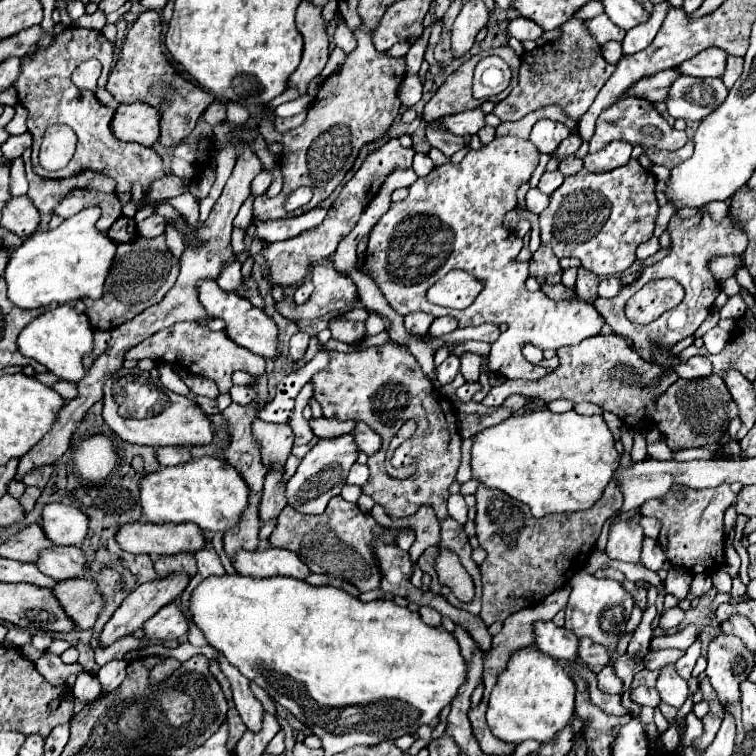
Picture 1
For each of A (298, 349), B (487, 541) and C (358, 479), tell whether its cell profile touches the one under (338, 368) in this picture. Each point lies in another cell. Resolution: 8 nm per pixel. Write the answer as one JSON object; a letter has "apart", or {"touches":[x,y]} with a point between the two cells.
{"A":"apart","B":{"touches":[481,588]},"C":{"touches":[369,475]}}

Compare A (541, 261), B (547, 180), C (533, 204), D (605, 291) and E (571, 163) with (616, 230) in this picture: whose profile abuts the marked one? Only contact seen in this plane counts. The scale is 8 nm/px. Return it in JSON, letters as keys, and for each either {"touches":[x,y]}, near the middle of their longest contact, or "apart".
{"A":{"touches":[552,250]},"B":{"touches":[559,187]},"C":{"touches":[546,206]},"D":{"touches":[612,275]},"E":{"touches":[576,172]}}

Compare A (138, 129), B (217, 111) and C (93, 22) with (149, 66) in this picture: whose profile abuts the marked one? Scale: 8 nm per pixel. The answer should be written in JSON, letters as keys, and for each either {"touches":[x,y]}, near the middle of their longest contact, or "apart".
{"A":{"touches":[148,105]},"B":{"touches":[207,107]},"C":"apart"}

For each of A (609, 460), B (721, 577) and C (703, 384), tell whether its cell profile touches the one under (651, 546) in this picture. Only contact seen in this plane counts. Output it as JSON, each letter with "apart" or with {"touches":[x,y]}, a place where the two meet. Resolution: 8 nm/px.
{"A":"apart","B":"apart","C":"apart"}

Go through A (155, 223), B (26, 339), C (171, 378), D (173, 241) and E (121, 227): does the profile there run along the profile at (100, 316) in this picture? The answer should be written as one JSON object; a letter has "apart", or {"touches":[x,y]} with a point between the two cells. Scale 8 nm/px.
{"A":{"touches":[151,237]},"B":{"touches":[89,321]},"C":"apart","D":{"touches":[170,249]},"E":{"touches":[127,241]}}

